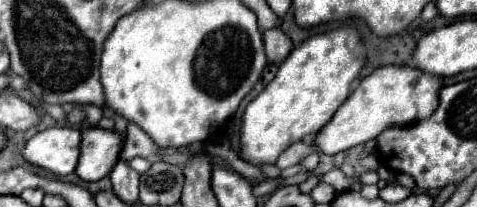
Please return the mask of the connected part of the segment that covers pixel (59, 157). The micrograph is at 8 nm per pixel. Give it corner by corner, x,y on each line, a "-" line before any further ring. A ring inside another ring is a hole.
57,125
37,133
27,141
23,157
59,177
75,171
81,151
81,129

